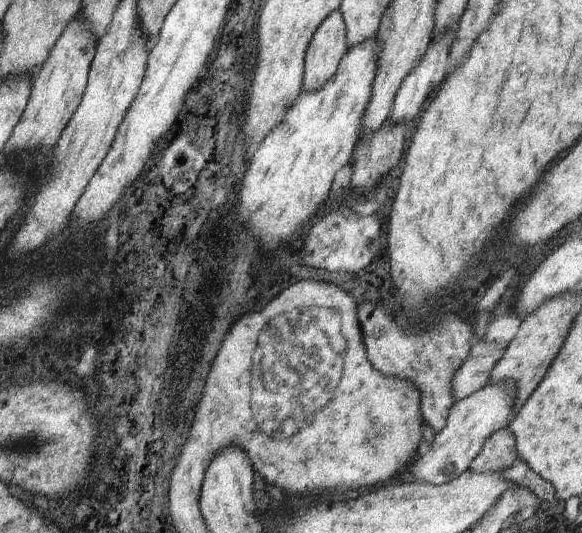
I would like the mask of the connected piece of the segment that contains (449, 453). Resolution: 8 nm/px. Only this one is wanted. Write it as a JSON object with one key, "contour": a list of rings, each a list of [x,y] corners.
{"contour":[[[499,382],[487,384],[475,393],[457,400],[448,413],[447,423],[431,447],[425,447],[411,463],[408,471],[411,477],[425,484],[441,484],[457,479],[470,466],[473,458],[480,452],[486,439],[496,431],[508,427],[514,418],[514,383]]]}

